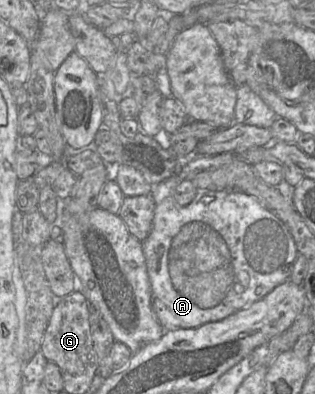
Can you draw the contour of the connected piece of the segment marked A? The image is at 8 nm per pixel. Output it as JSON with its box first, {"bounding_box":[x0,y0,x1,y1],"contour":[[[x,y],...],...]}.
{"bounding_box":[142,153,298,331],"contour":[[[234,153],[192,156],[183,160],[183,167],[178,174],[152,185],[154,217],[151,231],[142,241],[142,247],[151,283],[153,309],[165,331],[196,328],[220,321],[262,299],[275,287],[290,279],[298,255],[294,238],[284,222],[255,197],[239,190],[197,189],[194,200],[187,206],[180,206],[175,201],[176,187],[182,181],[234,160]]]}

